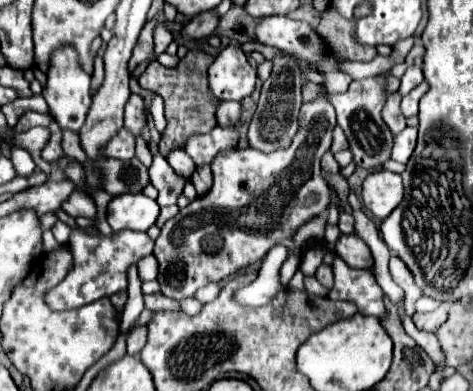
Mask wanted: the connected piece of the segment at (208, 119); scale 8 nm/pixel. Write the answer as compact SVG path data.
M190 50L176 68L164 68L158 62L152 62L142 76L138 78L140 86L146 90L152 90L164 98L166 106L166 130L160 136L158 150L162 154L168 154L174 148L182 148L186 138L192 134L206 134L216 126L214 118L214 104L212 104L212 92L208 86L208 66L214 62L214 58L202 50Z

